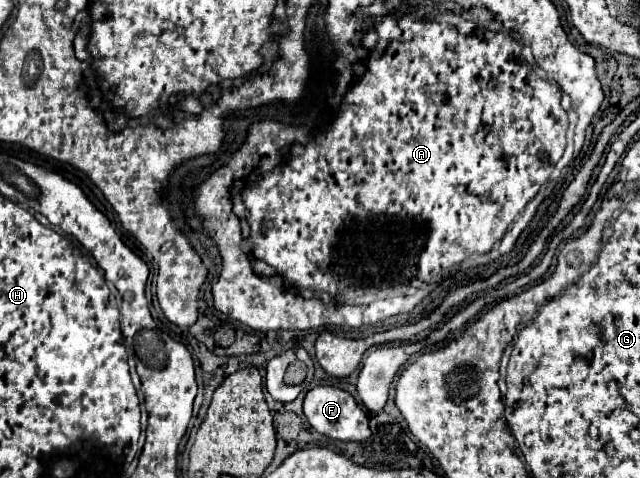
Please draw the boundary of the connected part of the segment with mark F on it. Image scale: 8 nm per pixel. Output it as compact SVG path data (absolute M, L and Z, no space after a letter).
M313 387L303 403L303 411L305 417L309 421L309 425L331 437L331 439L339 439L339 441L365 441L371 435L369 429L369 419L367 415L361 411L361 407L357 405L357 401L343 389L339 387Z

